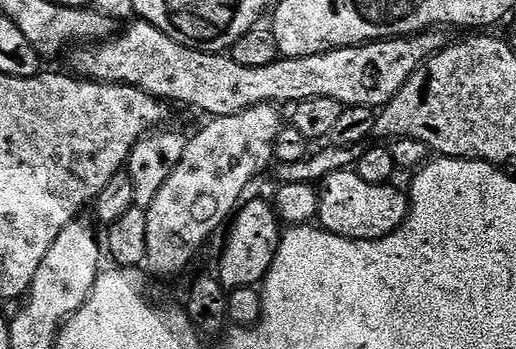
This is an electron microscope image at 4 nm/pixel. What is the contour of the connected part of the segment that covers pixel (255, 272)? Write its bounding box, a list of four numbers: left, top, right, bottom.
[216,199,282,291]

